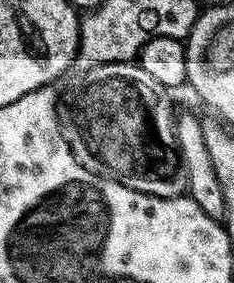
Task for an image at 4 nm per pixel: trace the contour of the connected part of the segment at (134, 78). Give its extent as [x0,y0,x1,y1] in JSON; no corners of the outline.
[58,62,186,196]

